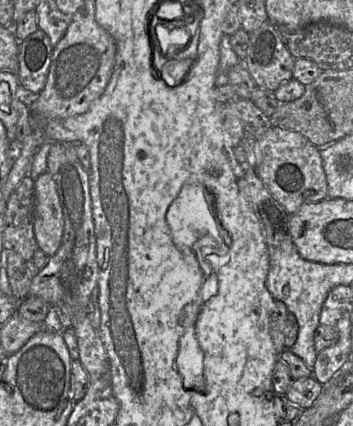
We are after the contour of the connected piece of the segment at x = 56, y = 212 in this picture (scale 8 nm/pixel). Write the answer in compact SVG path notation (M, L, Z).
M46 172L34 181L34 235L38 248L48 257L59 249L64 218L56 183Z

